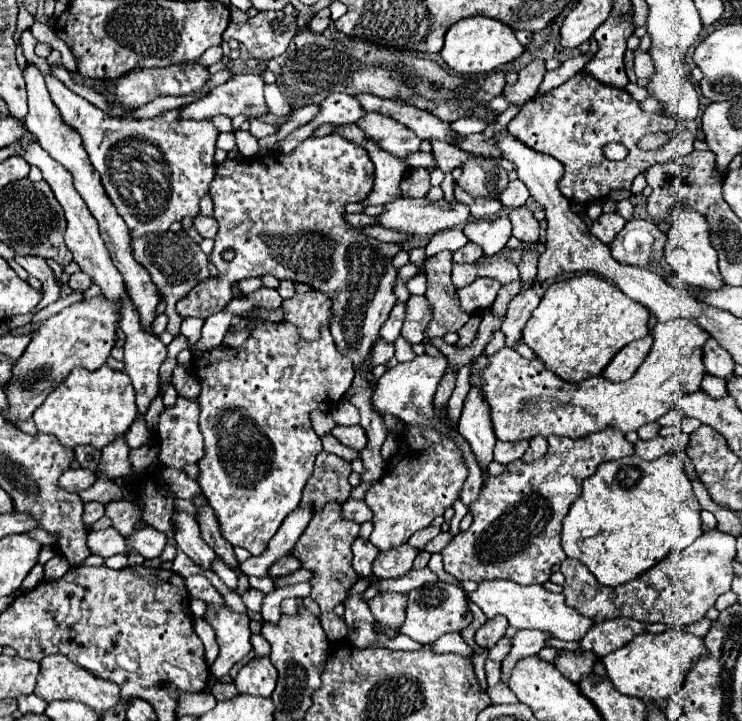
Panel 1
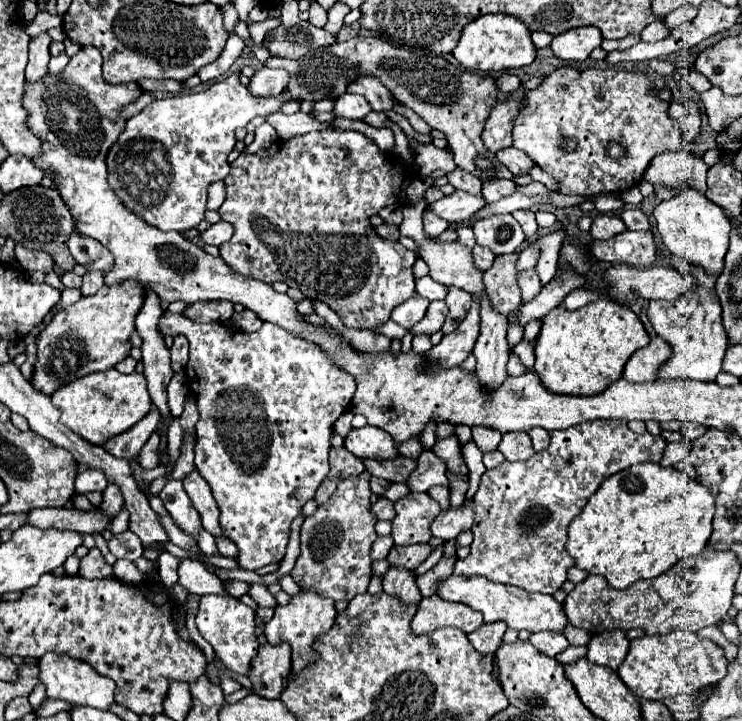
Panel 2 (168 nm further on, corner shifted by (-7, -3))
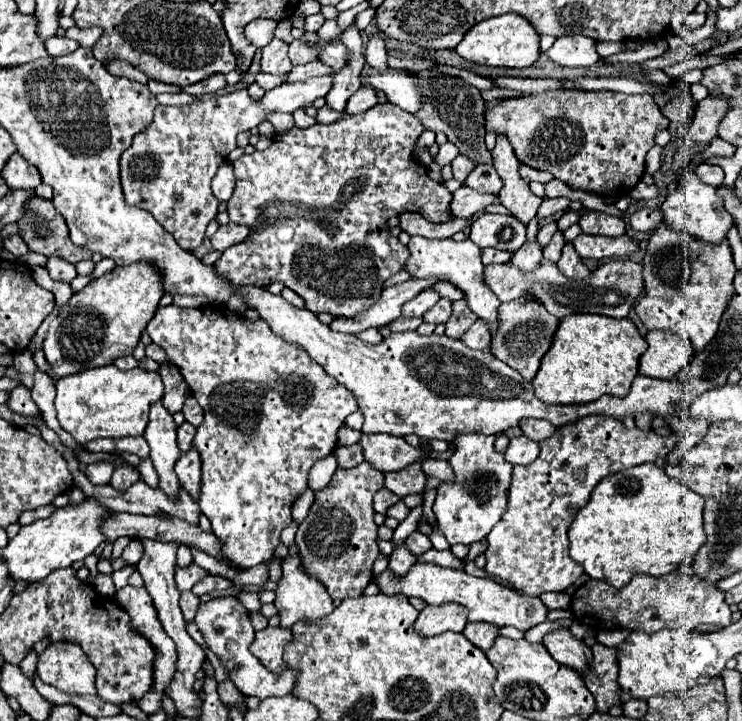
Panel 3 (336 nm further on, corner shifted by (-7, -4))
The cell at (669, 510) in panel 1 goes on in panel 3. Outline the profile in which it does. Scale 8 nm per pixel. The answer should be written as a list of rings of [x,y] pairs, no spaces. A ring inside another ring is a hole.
[[[646,462],[618,474],[606,476],[596,490],[592,492],[590,502],[578,510],[574,522],[568,530],[570,542],[570,556],[584,566],[584,572],[590,578],[608,582],[614,588],[626,586],[632,576],[646,574],[646,576],[664,576],[678,570],[686,562],[694,562],[694,556],[706,542],[702,510],[706,500],[686,488],[680,480],[668,476],[664,468]]]

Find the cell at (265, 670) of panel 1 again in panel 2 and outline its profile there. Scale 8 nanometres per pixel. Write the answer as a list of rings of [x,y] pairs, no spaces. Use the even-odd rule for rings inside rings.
[[[264,643],[258,647],[250,671],[250,681],[254,685],[256,695],[266,699],[280,699],[284,679],[288,673],[290,673],[290,645]]]

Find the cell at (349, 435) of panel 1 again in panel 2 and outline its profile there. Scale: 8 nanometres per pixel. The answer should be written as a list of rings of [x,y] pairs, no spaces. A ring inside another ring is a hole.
[[[362,427],[362,429],[352,429],[346,437],[346,449],[354,453],[360,459],[394,459],[398,457],[398,449],[394,439],[378,429],[378,427]]]

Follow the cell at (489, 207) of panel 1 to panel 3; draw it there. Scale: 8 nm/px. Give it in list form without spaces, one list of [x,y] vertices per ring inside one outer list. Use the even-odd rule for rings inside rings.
[[[458,154],[456,158],[454,158],[454,162],[452,162],[452,172],[454,172],[454,178],[458,180],[458,182],[466,182],[466,178],[468,178],[468,174],[474,170],[474,162],[470,160],[470,158],[466,158],[466,156],[462,156],[462,154]]]

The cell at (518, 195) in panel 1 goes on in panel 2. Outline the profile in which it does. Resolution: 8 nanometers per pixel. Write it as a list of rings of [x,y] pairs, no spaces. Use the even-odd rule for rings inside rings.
[[[490,179],[482,183],[482,197],[486,203],[494,203],[506,195],[512,195],[516,191],[516,183],[510,179]]]

